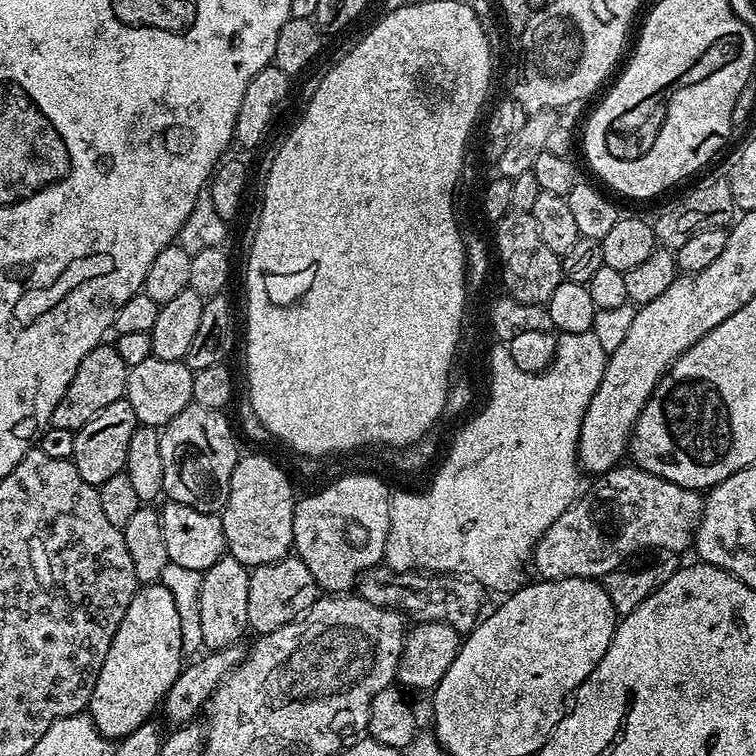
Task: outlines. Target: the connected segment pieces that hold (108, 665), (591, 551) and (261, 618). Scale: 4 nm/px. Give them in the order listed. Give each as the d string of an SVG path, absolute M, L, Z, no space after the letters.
M159 582L137 587L124 615L124 621L118 626L110 650L102 662L98 682L86 709L87 715L92 717L92 724L106 739L119 742L134 730L138 730L138 726L149 723L153 719L152 711L155 708L157 711L163 705L164 695L178 678L185 660L181 622L178 608L174 606L174 594L170 594L170 590L166 590L166 586Z
M617 466L597 475L588 488L588 496L596 504L609 504L620 508L620 529L616 537L600 532L600 524L592 517L592 508L583 498L577 499L557 518L554 526L536 543L530 557L540 580L586 578L594 580L617 571L631 552L643 548L661 548L664 554L680 554L683 548L691 549L696 528L704 514L704 496L697 489L683 488L666 482L654 474L635 466Z
M295 554L286 555L278 562L253 568L249 571L248 577L250 578L248 627L253 633L256 631L256 634L273 632L300 619L318 599L316 579L314 574L310 574L310 566L306 566L306 562L302 562Z

